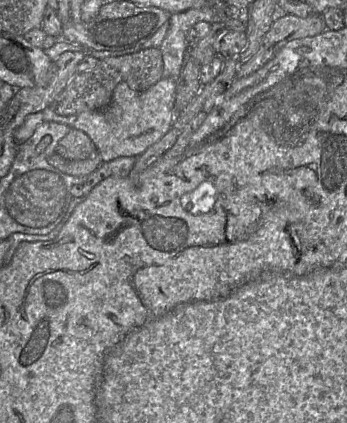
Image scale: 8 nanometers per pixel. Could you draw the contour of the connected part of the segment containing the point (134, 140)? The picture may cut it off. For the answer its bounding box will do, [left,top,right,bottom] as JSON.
[73,78,176,162]

